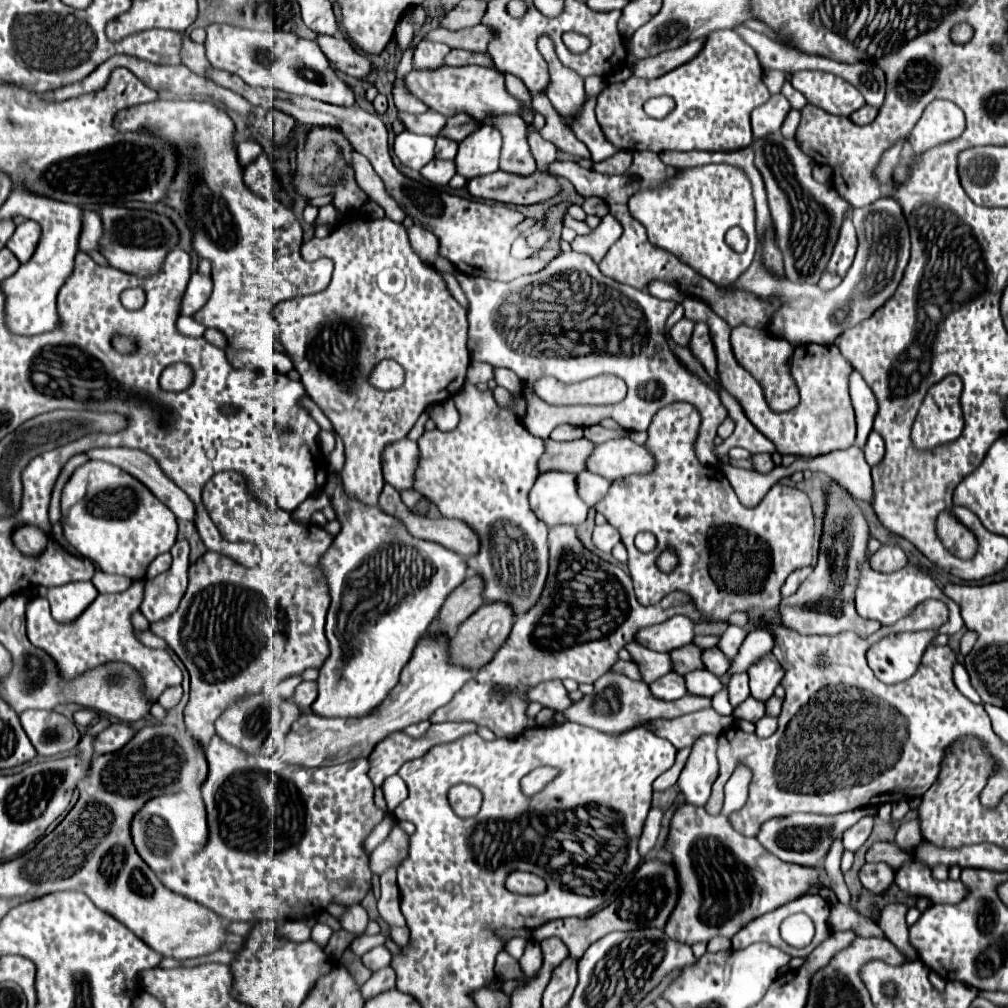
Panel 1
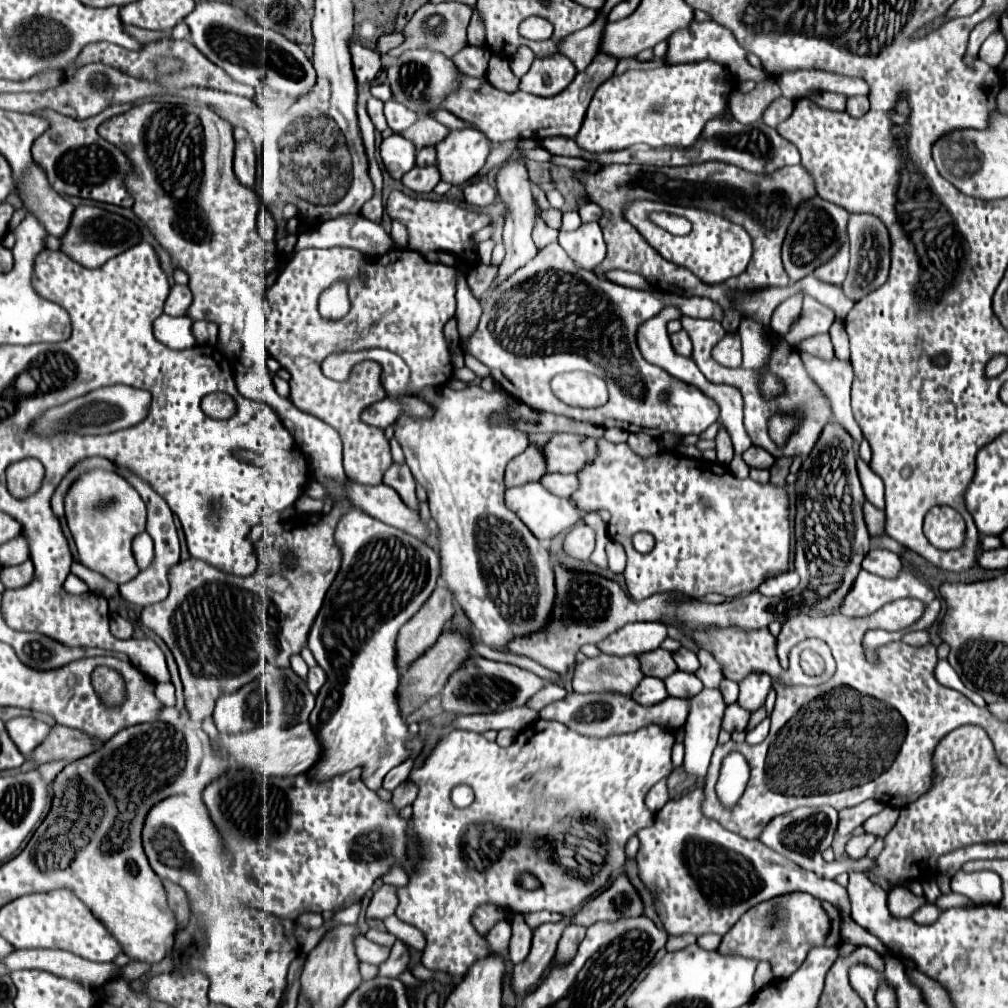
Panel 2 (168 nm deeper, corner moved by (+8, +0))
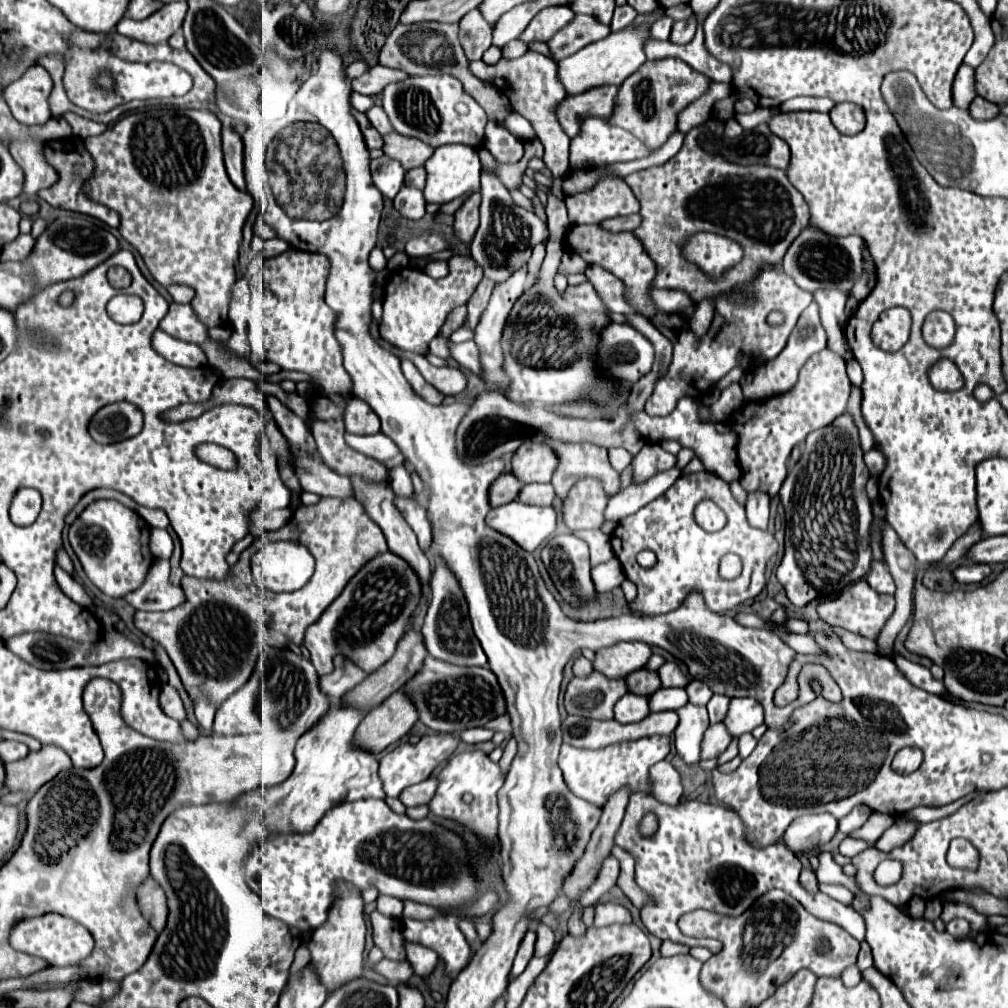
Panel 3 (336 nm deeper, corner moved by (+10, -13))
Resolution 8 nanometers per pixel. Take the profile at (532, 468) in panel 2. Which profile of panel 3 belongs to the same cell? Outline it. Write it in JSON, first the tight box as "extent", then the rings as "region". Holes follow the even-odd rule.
{"extent":[489,473,521,507],"region":[[[503,473],[499,475],[499,479],[491,485],[489,489],[489,501],[491,501],[491,507],[497,507],[497,505],[505,505],[505,503],[511,503],[517,499],[519,491],[521,491],[521,483],[517,477],[513,477],[513,473]]]}

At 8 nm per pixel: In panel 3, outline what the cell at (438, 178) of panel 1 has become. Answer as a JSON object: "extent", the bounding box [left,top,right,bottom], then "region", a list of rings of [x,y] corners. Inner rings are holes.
{"extent":[393,187,425,219],"region":[[[401,187],[401,191],[397,193],[397,197],[393,199],[395,209],[401,213],[401,217],[407,219],[421,219],[425,215],[425,197],[421,189],[415,187]]]}

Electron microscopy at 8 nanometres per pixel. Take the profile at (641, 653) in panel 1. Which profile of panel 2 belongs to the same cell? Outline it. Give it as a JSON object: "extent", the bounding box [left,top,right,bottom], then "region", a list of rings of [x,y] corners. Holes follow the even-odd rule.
{"extent":[573,654,643,694],"region":[[[599,654],[575,666],[573,690],[579,694],[589,694],[589,692],[631,694],[631,690],[635,690],[635,686],[641,680],[643,672],[639,670],[637,656],[615,658]]]}

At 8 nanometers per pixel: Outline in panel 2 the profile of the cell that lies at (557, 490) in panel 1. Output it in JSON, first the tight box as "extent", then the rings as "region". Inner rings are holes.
{"extent":[505,482,579,540],"region":[[[531,482],[527,486],[519,486],[519,488],[509,488],[505,492],[505,506],[515,512],[523,524],[533,532],[535,538],[539,540],[551,540],[553,536],[573,528],[579,520],[579,510],[573,506],[571,500],[559,498],[547,490],[543,490],[543,486],[539,482]]]}

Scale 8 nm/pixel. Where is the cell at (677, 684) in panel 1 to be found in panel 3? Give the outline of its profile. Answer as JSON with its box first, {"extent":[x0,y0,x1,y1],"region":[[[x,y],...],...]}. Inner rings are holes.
{"extent":[615,695,651,723],"region":[[[623,695],[615,705],[615,719],[619,723],[637,723],[645,719],[651,713],[649,709],[649,697],[647,695]]]}

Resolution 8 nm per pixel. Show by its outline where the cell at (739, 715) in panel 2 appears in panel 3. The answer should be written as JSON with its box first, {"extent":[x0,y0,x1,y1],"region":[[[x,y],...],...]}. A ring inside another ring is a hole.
{"extent":[701,723,731,759],"region":[[[715,723],[707,729],[701,745],[701,759],[719,757],[731,743],[731,735],[723,723]]]}

